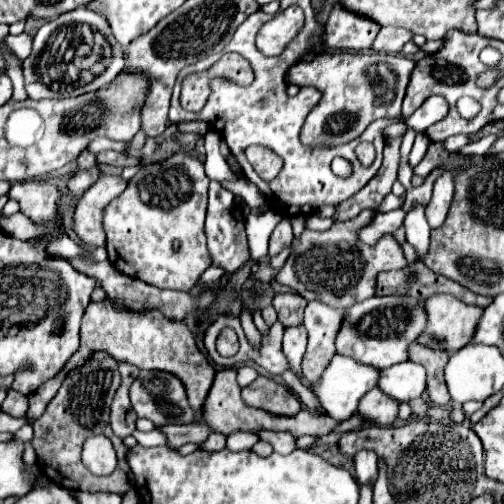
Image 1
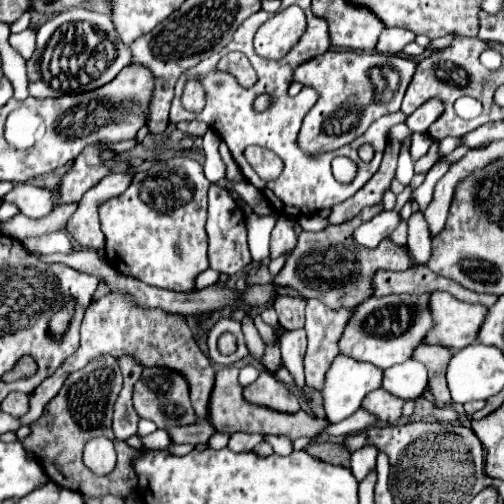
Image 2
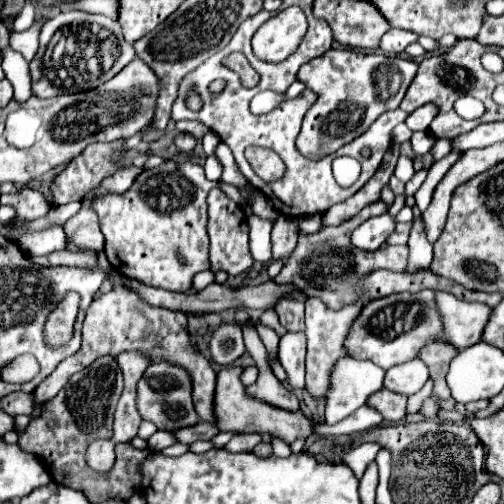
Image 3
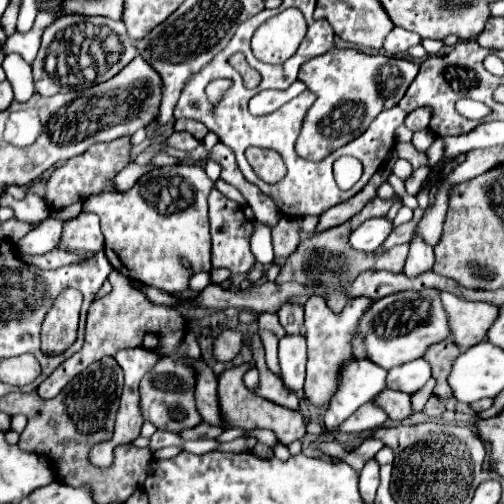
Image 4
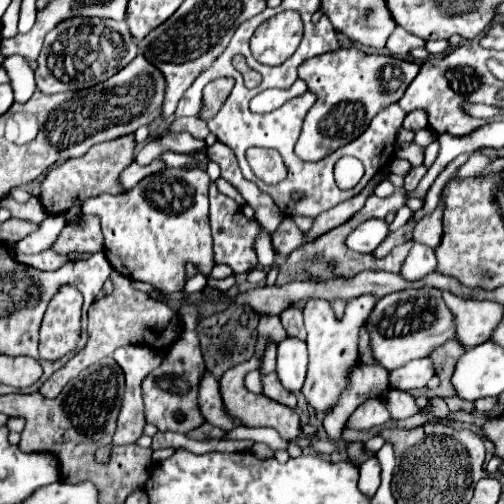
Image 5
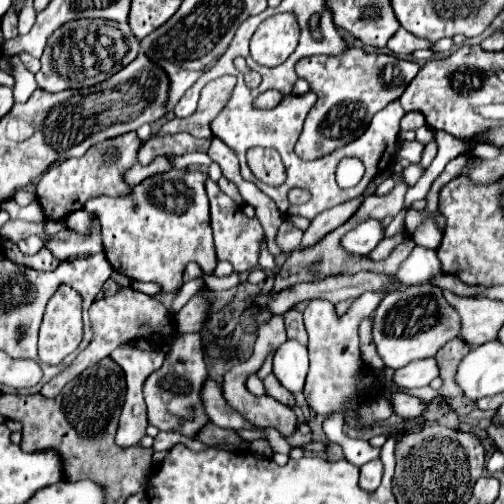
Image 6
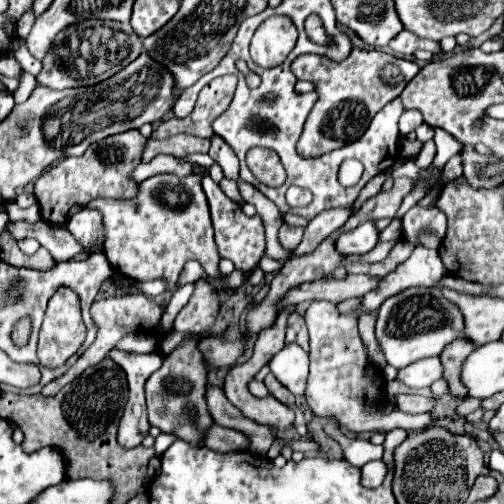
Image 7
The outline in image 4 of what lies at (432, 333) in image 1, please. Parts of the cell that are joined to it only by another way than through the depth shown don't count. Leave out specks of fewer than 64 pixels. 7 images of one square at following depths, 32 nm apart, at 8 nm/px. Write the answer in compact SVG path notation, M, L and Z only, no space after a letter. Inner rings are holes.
M440 292L440 300L448 316L450 338L460 350L484 340L484 332L488 332L488 324L492 324L492 318L496 318L498 306L460 300L450 292Z

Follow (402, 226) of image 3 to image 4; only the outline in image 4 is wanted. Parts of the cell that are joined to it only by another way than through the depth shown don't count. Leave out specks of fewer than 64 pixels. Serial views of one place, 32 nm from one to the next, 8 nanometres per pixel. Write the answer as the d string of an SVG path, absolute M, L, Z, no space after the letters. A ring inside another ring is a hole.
M417 208L413 211L413 218L407 223L404 223L396 227L388 236L388 238L383 242L383 244L376 250L376 253L382 254L389 250L390 248L410 242L412 234L424 215L425 210Z

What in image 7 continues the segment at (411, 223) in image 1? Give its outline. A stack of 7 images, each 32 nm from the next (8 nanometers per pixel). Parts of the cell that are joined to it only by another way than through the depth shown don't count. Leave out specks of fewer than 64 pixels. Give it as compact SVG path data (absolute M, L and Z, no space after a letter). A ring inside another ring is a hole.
M414 248L408 260L404 260L396 272L384 278L384 284L376 292L368 292L360 298L360 308L380 308L384 298L392 296L392 292L400 292L412 286L436 286L440 278L444 278L444 264L440 264L438 250ZM314 300L304 314L310 334L310 376L306 384L306 400L316 416L338 418L342 426L352 432L380 430L388 432L394 428L422 430L430 422L430 414L380 414L376 404L384 394L384 380L376 370L370 370L366 360L366 348L358 334L358 316L340 314L332 302Z

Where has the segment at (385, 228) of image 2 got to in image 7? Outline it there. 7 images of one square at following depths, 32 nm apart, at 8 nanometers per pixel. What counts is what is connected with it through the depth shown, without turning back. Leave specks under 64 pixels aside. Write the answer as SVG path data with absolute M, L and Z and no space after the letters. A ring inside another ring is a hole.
M370 220L370 222L364 222L364 224L360 224L358 228L354 228L350 232L344 232L338 238L336 248L342 254L366 254L378 244L378 236L380 236L380 230Z

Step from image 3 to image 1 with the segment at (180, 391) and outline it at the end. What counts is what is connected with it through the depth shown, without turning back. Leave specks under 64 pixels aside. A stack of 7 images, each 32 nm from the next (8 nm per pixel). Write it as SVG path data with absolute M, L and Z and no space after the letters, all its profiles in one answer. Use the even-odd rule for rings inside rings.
M142 370L138 374L138 378L134 380L134 384L130 386L130 402L132 402L132 408L138 414L138 418L148 418L156 426L194 422L194 410L188 404L184 386L180 384L180 380L176 380L176 376L172 376L168 372Z

